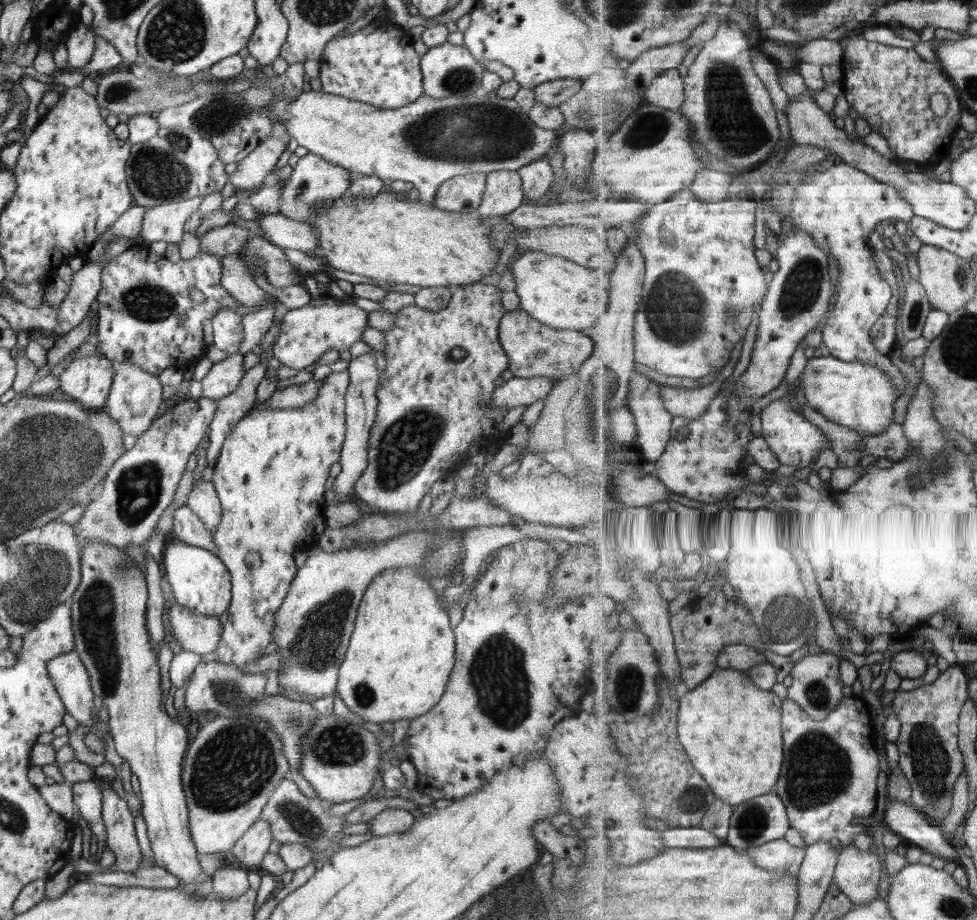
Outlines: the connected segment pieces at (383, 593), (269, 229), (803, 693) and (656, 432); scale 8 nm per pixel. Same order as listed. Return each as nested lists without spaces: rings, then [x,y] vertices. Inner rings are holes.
[[[404,568],[378,573],[360,601],[354,630],[338,668],[335,690],[349,710],[356,712],[366,722],[380,724],[412,720],[434,708],[446,690],[455,665],[455,640],[448,614],[447,608],[442,610],[438,603],[434,585],[422,576]]]
[[[278,213],[267,214],[259,219],[256,219],[260,230],[264,232],[263,238],[270,241],[278,248],[290,248],[290,250],[300,250],[305,254],[311,254],[319,246],[319,238],[315,228],[310,222],[296,222],[296,220],[288,218]]]
[[[827,651],[804,657],[792,669],[794,683],[788,688],[788,696],[797,700],[816,720],[826,720],[832,712],[840,708],[846,698],[844,690],[847,682],[843,677],[843,661],[840,655]]]
[[[637,374],[628,403],[637,416],[640,428],[637,445],[644,451],[646,458],[656,464],[668,450],[676,418],[665,405],[662,387],[663,384],[656,380]]]

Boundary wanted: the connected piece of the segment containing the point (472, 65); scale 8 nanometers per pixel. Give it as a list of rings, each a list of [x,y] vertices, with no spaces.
[[[446,41],[440,46],[433,46],[429,48],[428,51],[421,56],[420,68],[423,74],[423,89],[426,96],[430,98],[464,98],[467,96],[472,96],[481,92],[482,76],[486,71],[483,66],[477,61],[472,53],[468,50],[466,46],[454,45]]]

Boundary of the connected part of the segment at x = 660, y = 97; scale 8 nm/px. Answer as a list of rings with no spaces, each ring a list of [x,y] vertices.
[[[666,72],[657,76],[650,84],[646,92],[646,99],[656,104],[672,110],[680,110],[686,104],[687,86],[685,81],[685,72],[672,74]]]

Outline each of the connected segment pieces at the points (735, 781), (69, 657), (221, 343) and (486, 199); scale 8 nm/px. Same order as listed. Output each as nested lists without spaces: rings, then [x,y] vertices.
[[[722,666],[694,692],[686,694],[684,691],[680,701],[682,712],[679,714],[679,731],[682,742],[686,744],[700,772],[710,780],[714,790],[724,796],[726,802],[738,806],[774,790],[782,778],[786,762],[784,698],[780,698],[774,690],[762,688],[747,671]]]
[[[74,649],[53,658],[47,664],[48,674],[62,699],[67,713],[84,726],[95,726],[92,715],[96,714],[90,675],[80,655]]]
[[[230,308],[216,312],[212,319],[214,346],[228,355],[238,353],[240,343],[244,340],[243,317]]]
[[[497,170],[487,174],[484,194],[476,213],[482,220],[510,214],[524,202],[522,179],[517,170]]]

